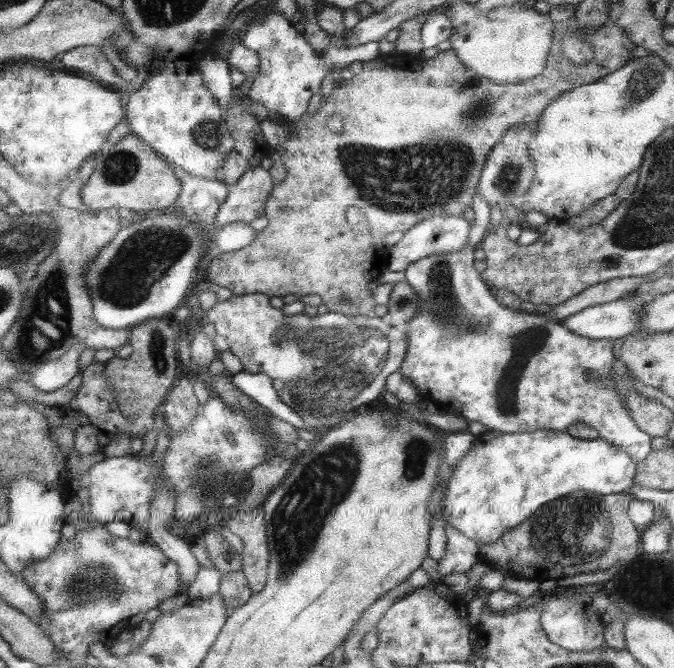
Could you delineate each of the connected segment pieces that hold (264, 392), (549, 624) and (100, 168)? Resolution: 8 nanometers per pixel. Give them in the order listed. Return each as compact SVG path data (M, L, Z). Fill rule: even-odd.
M239 371L232 374L231 380L239 392L248 396L253 402L257 403L260 408L265 408L269 413L295 428L304 428L303 420L287 404L281 402L279 396L272 387L271 379L263 374L251 374L247 371Z
M572 598L544 599L540 602L540 625L555 646L564 648L569 652L589 652L595 650L603 642L602 624L600 615L588 608L585 603L572 600Z
M131 133L121 137L115 144L105 144L101 153L94 154L93 158L93 172L79 192L87 211L99 211L109 207L127 208L136 217L169 209L179 194L180 180L173 173L173 169L153 149Z

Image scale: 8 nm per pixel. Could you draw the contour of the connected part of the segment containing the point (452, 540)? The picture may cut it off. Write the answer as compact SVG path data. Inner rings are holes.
M445 527L446 545L443 557L437 561L437 574L442 579L451 572L466 573L478 562L478 544Z

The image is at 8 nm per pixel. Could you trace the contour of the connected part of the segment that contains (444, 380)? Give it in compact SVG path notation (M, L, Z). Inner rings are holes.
M477 192L472 197L471 208L474 212L474 218L469 227L467 244L462 250L459 250L458 252L449 252L448 254L435 254L434 256L427 256L423 259L411 261L411 264L407 265L407 268L405 268L403 280L407 285L411 285L413 291L417 293L417 297L419 297L419 308L417 308L417 314L415 314L411 320L407 320L407 323L404 324L405 335L407 335L407 350L405 350L403 362L401 362L397 371L413 383L413 386L418 390L422 399L425 399L426 401L434 401L443 408L452 403L456 408L459 408L457 409L457 412L460 412L463 415L462 418L464 418L465 421L471 420L471 422L479 422L479 424L483 424L488 430L503 434L529 432L539 429L565 431L567 430L567 426L571 426L571 424L575 424L576 422L581 422L581 424L593 428L593 430L597 432L599 438L610 442L612 446L621 448L624 452L627 452L627 455L635 463L642 460L650 452L651 437L644 432L641 432L641 430L635 426L631 417L627 415L627 409L625 409L623 397L617 393L615 383L609 381L609 372L612 372L611 366L614 361L612 353L613 341L583 338L583 336L577 336L577 334L569 332L569 330L563 328L559 322L549 322L543 314L534 315L533 313L521 312L520 310L514 311L503 304L499 304L499 302L495 300L492 289L481 280L479 273L477 273L473 267L473 253L479 248L483 236L487 234L489 229L488 220L491 208L483 199L481 199L481 195ZM587 372L593 372L593 378L595 379L587 379Z

